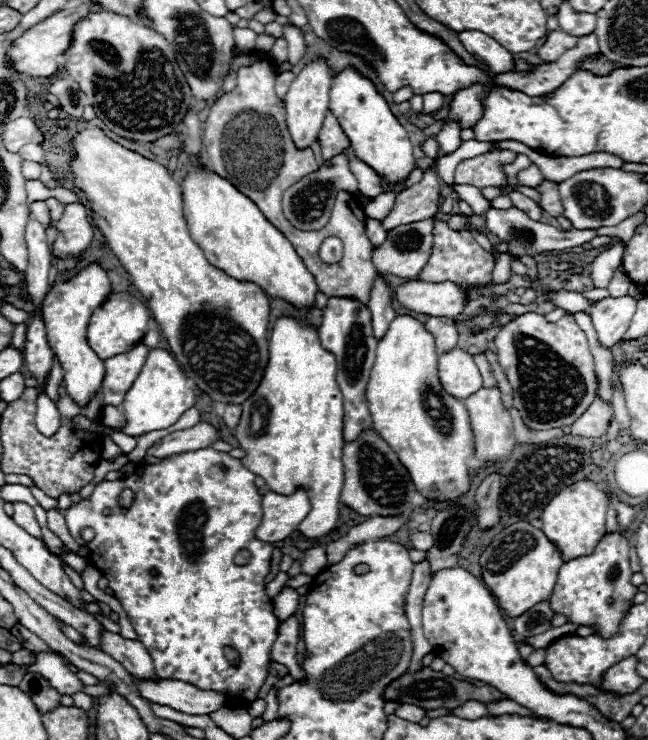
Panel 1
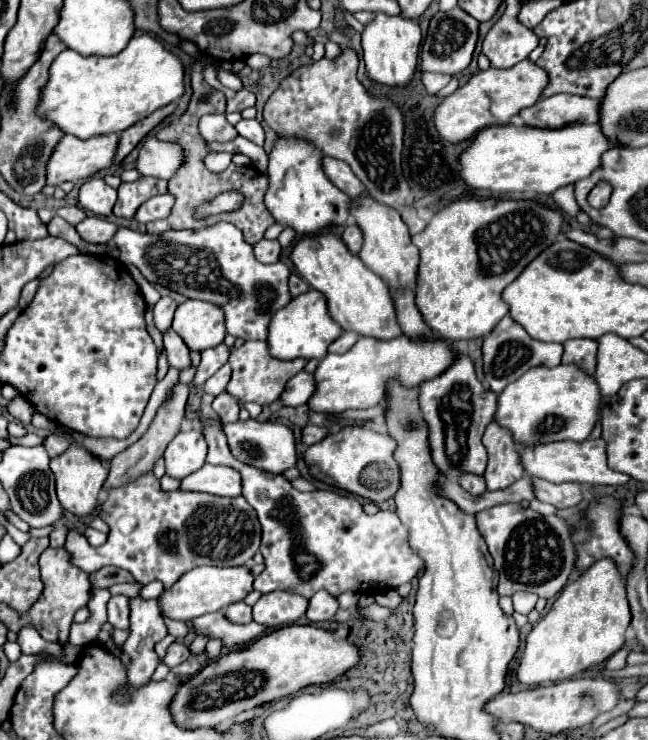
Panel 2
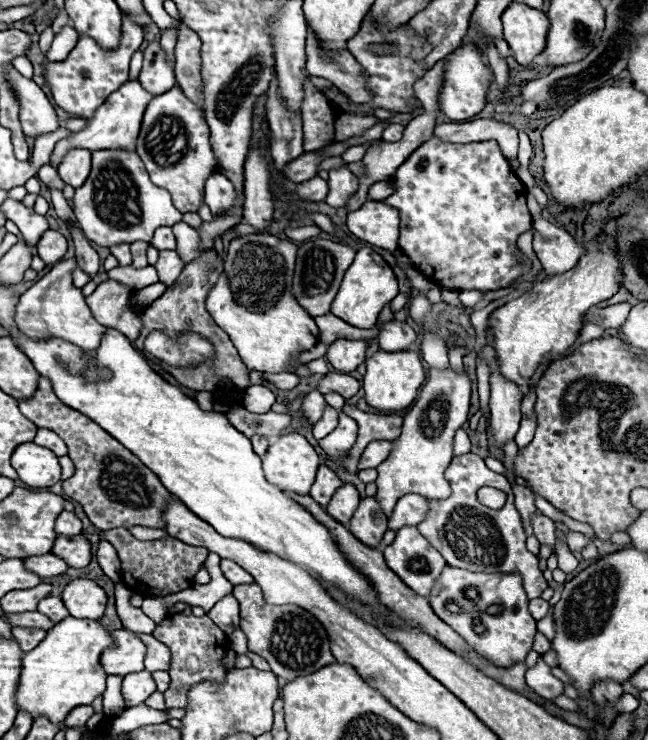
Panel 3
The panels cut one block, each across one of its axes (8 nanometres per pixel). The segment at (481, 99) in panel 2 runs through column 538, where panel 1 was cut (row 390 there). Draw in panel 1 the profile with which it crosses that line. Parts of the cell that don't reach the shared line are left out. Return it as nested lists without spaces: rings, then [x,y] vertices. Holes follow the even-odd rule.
[[[92,262],[92,264],[86,264],[68,282],[58,282],[54,288],[50,288],[42,304],[48,342],[62,364],[66,392],[80,406],[84,406],[90,400],[90,396],[100,390],[104,380],[104,360],[98,358],[96,352],[88,346],[86,326],[92,312],[98,306],[102,306],[110,294],[112,294],[112,284],[106,270],[100,264]]]

